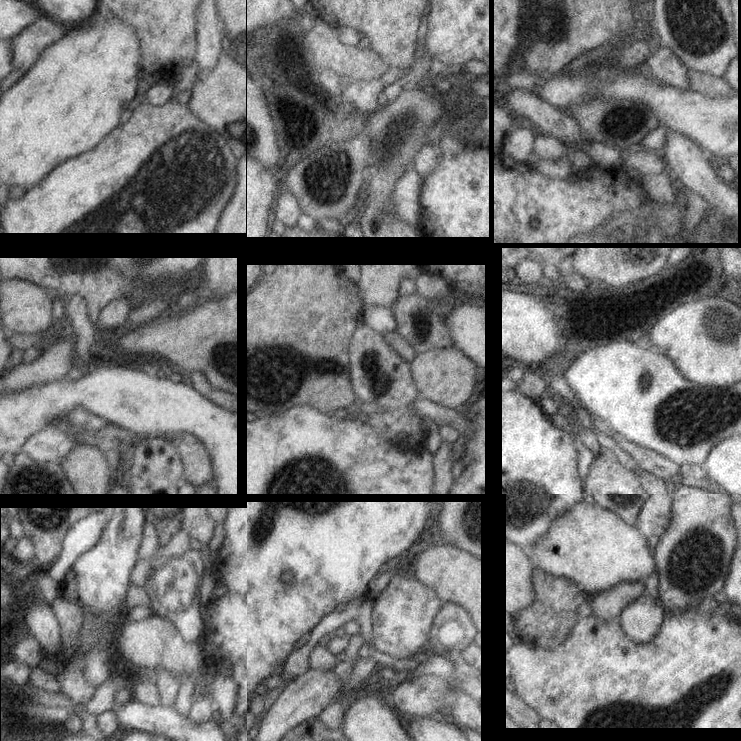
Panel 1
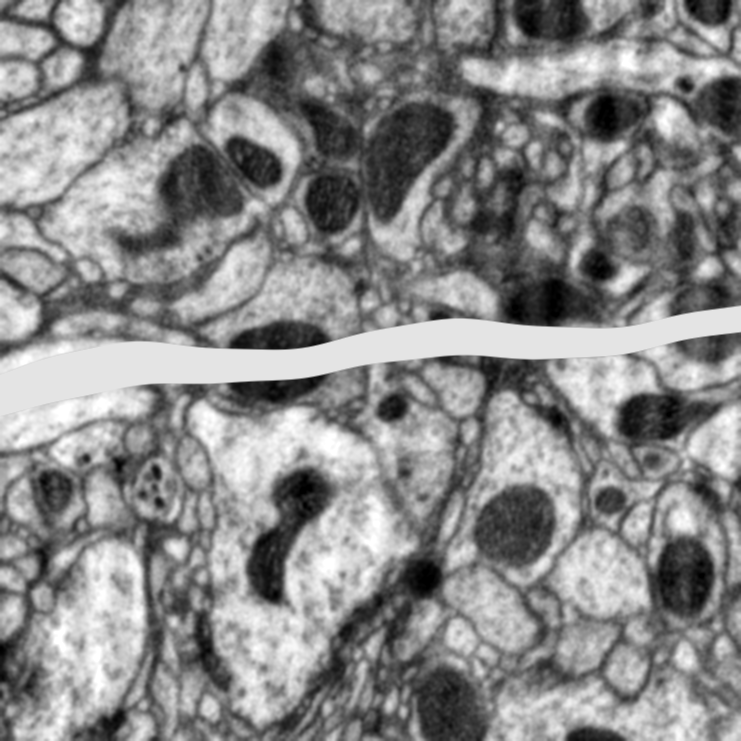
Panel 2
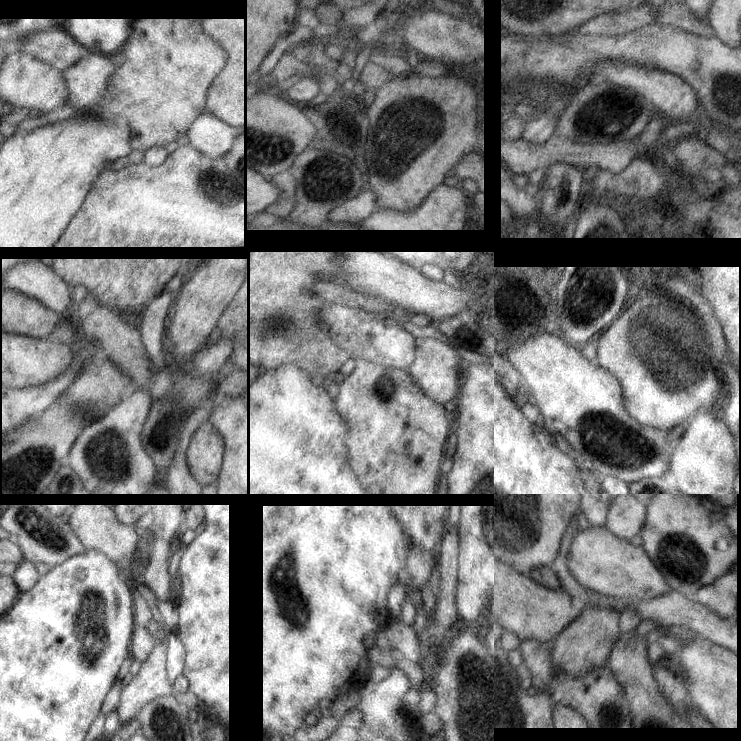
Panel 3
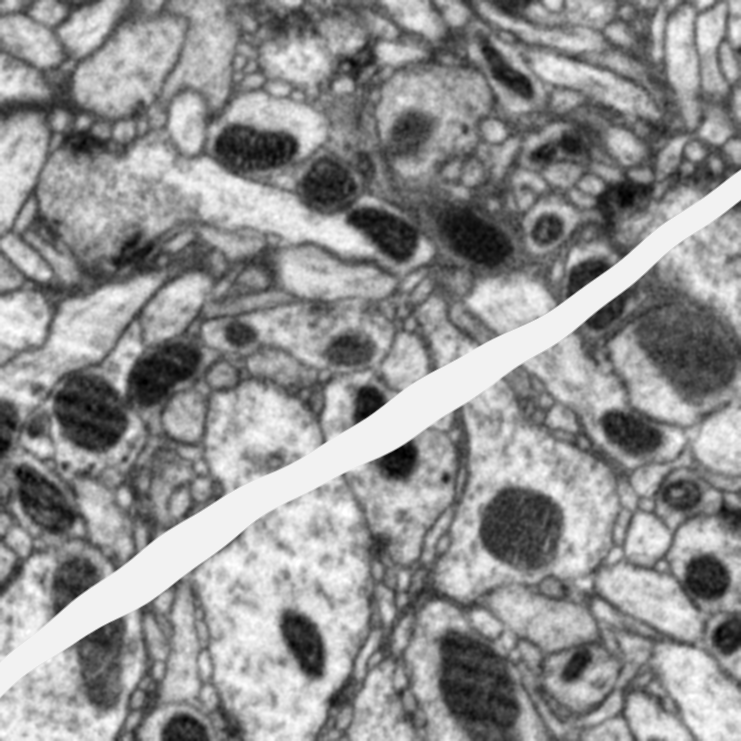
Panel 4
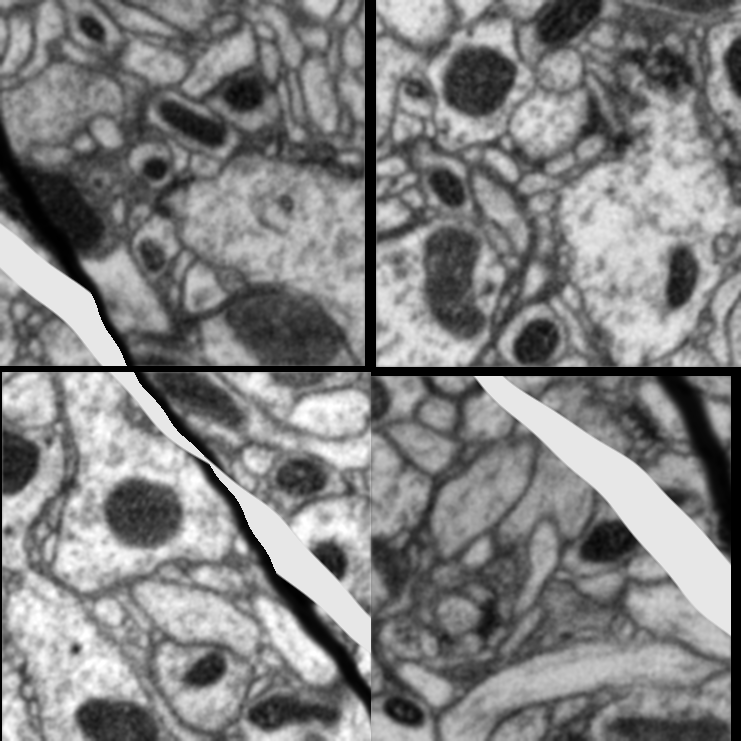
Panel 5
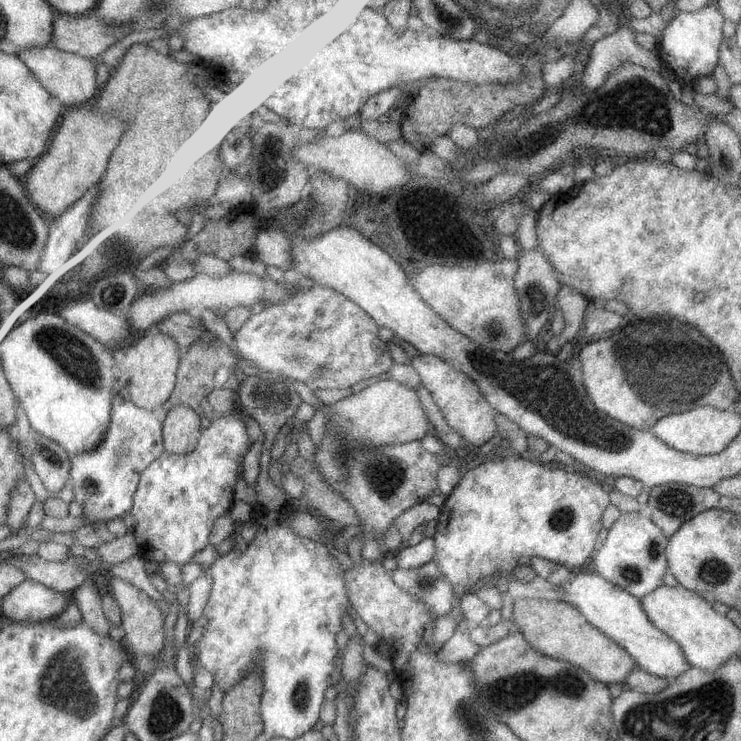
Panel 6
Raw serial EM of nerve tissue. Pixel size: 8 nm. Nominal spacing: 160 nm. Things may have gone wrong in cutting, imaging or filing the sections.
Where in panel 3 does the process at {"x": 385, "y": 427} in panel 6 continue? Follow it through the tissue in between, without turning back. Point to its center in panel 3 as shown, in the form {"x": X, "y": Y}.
{"x": 436, "y": 370}

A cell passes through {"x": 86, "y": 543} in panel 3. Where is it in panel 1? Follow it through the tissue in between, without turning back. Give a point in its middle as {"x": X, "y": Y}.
{"x": 86, "y": 467}

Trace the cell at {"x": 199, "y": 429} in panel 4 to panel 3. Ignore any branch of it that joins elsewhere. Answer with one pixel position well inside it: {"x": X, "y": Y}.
{"x": 204, "y": 457}

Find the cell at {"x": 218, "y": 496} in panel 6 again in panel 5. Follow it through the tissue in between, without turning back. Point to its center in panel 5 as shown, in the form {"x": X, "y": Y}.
{"x": 545, "y": 126}

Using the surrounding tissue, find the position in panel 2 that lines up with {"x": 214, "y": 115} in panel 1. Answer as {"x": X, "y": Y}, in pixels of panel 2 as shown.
{"x": 211, "y": 135}

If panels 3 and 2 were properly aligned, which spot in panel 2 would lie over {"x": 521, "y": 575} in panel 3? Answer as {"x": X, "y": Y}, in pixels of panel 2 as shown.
{"x": 516, "y": 591}

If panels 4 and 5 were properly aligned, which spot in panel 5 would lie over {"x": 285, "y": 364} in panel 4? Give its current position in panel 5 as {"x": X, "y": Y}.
{"x": 670, "y": 9}

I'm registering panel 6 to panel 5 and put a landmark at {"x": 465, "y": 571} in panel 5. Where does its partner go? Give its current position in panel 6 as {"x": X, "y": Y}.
{"x": 101, "y": 190}

